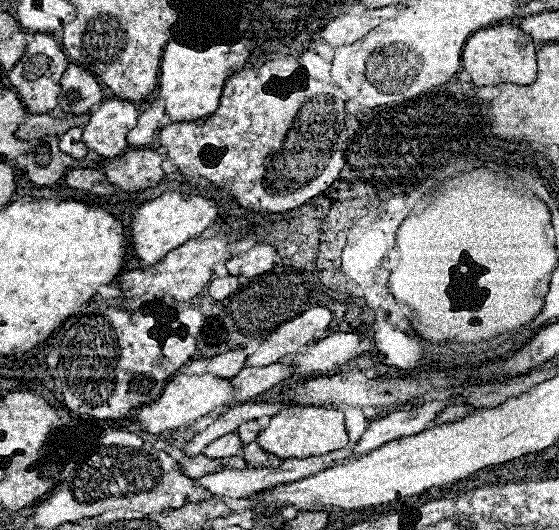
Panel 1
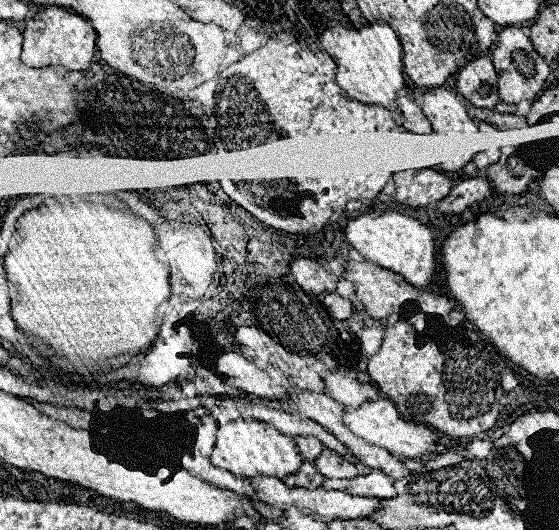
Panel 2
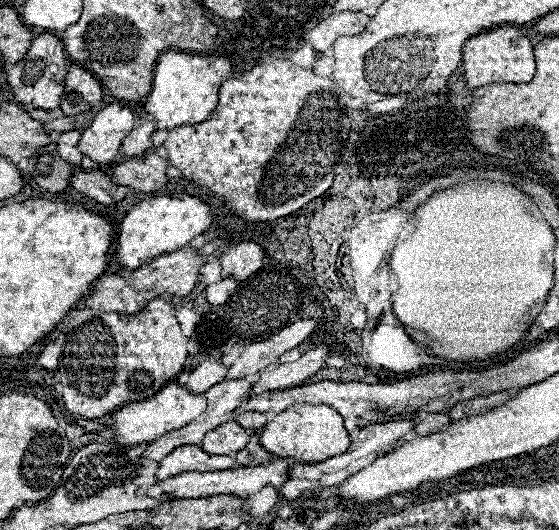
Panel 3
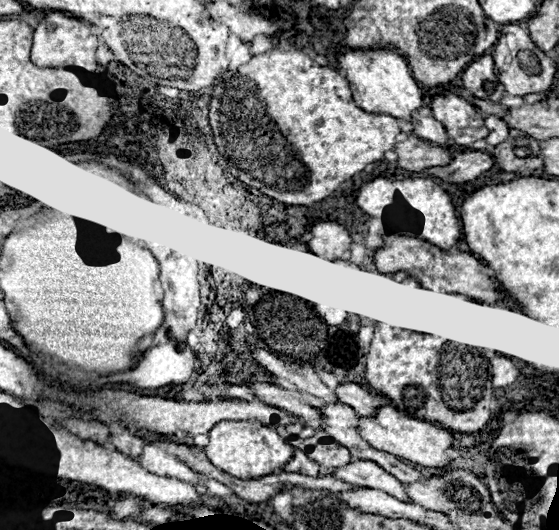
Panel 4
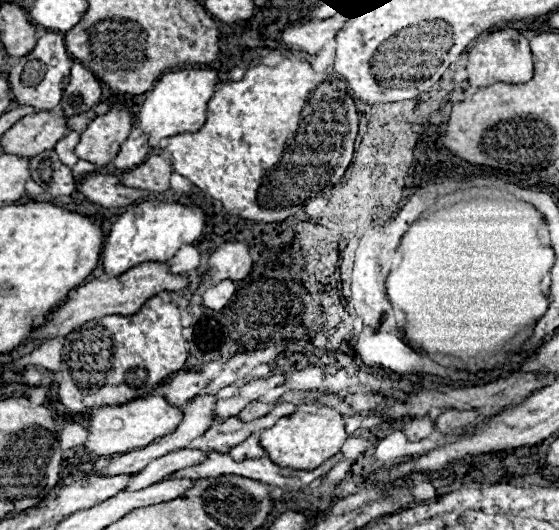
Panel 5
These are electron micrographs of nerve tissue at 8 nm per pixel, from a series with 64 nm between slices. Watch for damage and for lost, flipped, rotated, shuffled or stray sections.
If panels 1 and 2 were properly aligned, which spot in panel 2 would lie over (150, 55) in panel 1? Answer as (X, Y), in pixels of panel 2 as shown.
(407, 38)

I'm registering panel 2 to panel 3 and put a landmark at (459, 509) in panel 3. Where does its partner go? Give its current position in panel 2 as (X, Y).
(100, 526)

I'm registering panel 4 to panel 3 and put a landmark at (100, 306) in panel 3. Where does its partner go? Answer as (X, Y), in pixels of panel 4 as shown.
(466, 286)

